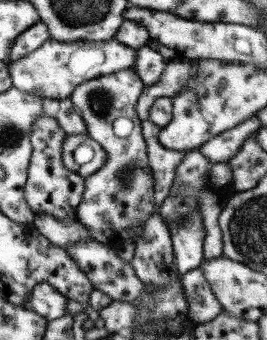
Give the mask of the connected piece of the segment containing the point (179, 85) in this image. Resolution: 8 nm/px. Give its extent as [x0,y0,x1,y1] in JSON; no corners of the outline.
[135,58,192,120]

